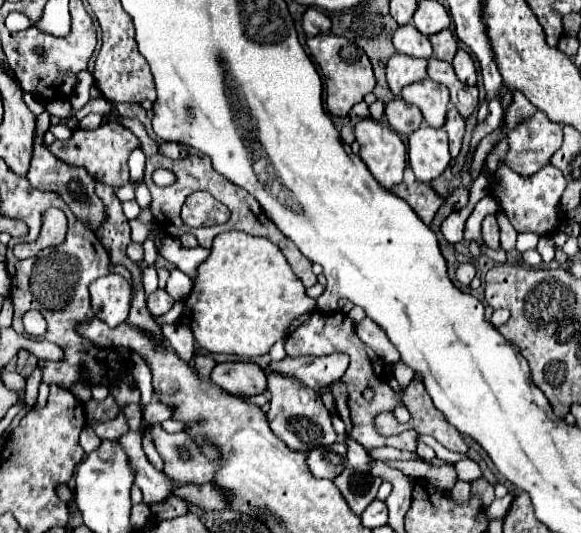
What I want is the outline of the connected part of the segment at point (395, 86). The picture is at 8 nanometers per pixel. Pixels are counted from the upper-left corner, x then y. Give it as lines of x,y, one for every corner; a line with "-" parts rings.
396,53
390,57
386,65
386,77
388,87
394,95
398,95
406,85
412,85
416,81
422,81
428,77
428,59
416,59
402,53

